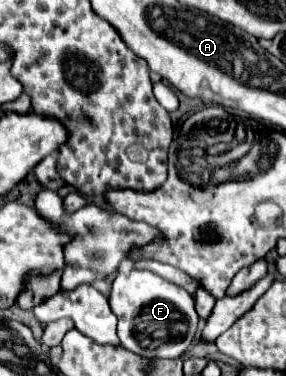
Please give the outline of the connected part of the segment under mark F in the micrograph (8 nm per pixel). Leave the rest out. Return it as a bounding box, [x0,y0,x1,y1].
[110,260,198,358]

